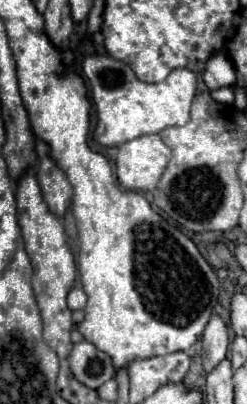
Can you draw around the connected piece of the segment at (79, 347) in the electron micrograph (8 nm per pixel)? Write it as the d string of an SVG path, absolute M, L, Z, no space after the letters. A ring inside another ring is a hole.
M87 340L73 346L69 364L73 376L89 388L99 388L101 384L105 384L115 376L113 360Z

